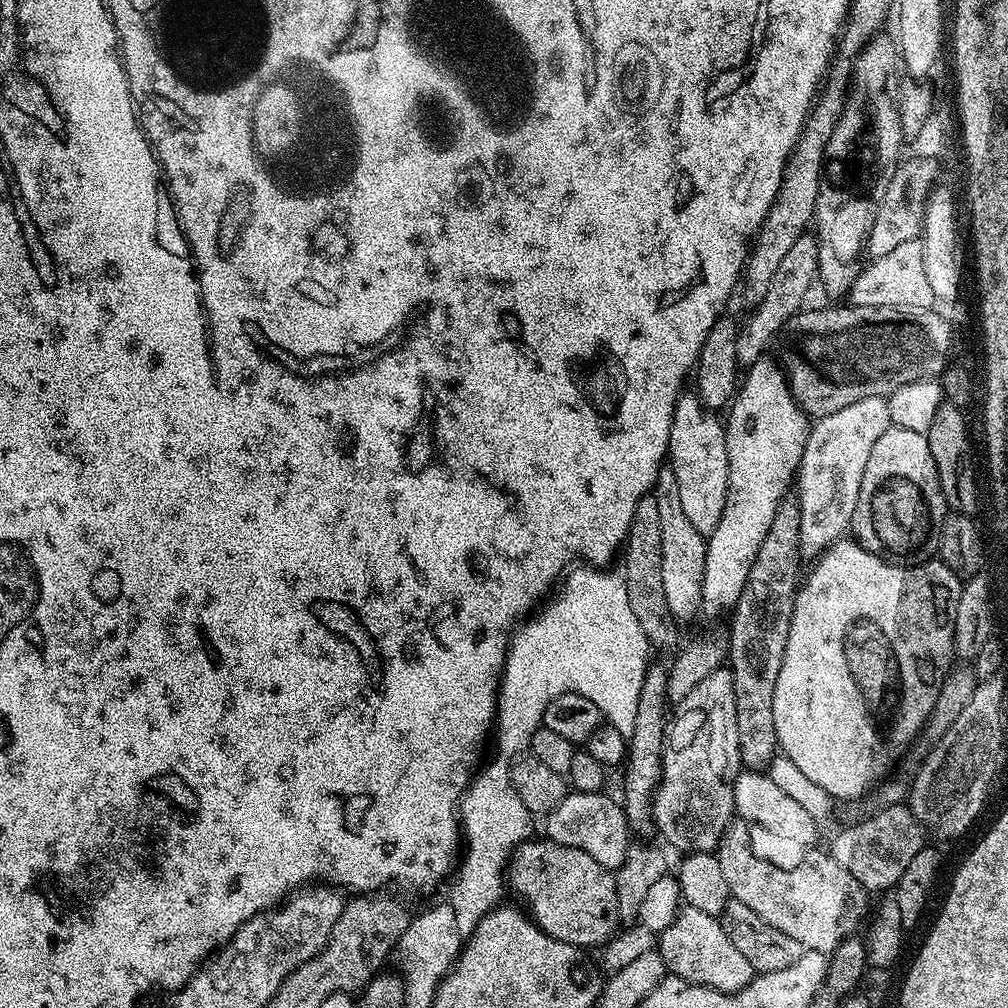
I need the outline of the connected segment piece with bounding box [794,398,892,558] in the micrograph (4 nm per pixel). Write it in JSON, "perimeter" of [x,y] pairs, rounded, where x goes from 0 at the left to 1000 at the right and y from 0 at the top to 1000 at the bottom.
{"perimeter":[[[857,395],[855,399],[843,399],[843,403],[835,403],[835,407],[827,411],[814,413],[805,422],[794,466],[788,473],[788,492],[795,508],[793,547],[799,553],[813,553],[842,527],[847,502],[851,498],[855,470],[859,470],[859,457],[863,455],[863,446],[867,438],[871,438],[871,435],[875,435],[875,431],[879,431],[879,427],[884,424],[880,396],[873,395]]]}

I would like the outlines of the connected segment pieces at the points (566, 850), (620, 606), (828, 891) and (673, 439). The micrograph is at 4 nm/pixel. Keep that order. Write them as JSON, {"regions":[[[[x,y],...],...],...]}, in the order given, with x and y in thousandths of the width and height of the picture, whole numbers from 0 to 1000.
{"regions":[[[[537,833],[521,834],[506,854],[506,865],[516,872],[528,895],[530,912],[544,928],[576,941],[606,933],[615,913],[610,868],[577,843]]],[[[579,565],[571,568],[560,583],[560,588],[553,593],[552,597],[545,601],[544,605],[534,614],[528,616],[517,625],[514,631],[509,630],[506,635],[506,642],[502,648],[501,670],[502,670],[502,687],[504,689],[502,695],[504,697],[504,739],[511,744],[512,742],[522,742],[527,739],[528,729],[539,719],[540,709],[542,708],[542,700],[546,696],[550,696],[550,692],[554,692],[554,688],[563,688],[572,687],[581,692],[585,692],[596,707],[601,711],[602,717],[607,718],[610,722],[621,731],[629,728],[629,712],[633,712],[633,692],[637,686],[639,671],[645,662],[643,656],[643,647],[645,648],[645,640],[641,629],[637,629],[637,621],[633,621],[633,613],[629,613],[629,605],[625,605],[625,593],[621,589],[621,581],[618,574],[614,570],[609,572],[601,571],[597,565]]],[[[727,816],[714,832],[714,840],[708,846],[716,859],[716,868],[720,870],[725,892],[744,899],[744,903],[748,903],[756,915],[764,915],[768,923],[776,923],[776,927],[796,935],[798,941],[803,944],[823,946],[848,926],[845,924],[853,916],[858,916],[862,908],[863,885],[825,847],[810,849],[806,857],[777,861],[774,857],[757,853],[750,846],[745,824],[747,822],[741,816]]],[[[689,391],[676,392],[671,401],[671,410],[665,429],[663,439],[663,452],[665,463],[673,478],[673,494],[677,496],[678,509],[685,514],[685,519],[692,528],[705,530],[716,514],[717,503],[720,502],[722,489],[722,451],[720,450],[720,435],[718,434],[719,422],[712,421],[702,415],[700,407],[694,399],[694,394]]]]}

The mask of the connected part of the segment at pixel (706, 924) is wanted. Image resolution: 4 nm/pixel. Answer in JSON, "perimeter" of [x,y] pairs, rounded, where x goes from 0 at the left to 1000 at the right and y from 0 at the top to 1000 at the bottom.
{"perimeter":[[[682,899],[676,900],[669,915],[654,926],[653,943],[666,967],[676,968],[686,976],[695,976],[697,980],[734,984],[748,967],[744,954],[740,954],[740,949],[725,937],[724,931],[720,931],[720,923],[716,923],[713,912]]]}

